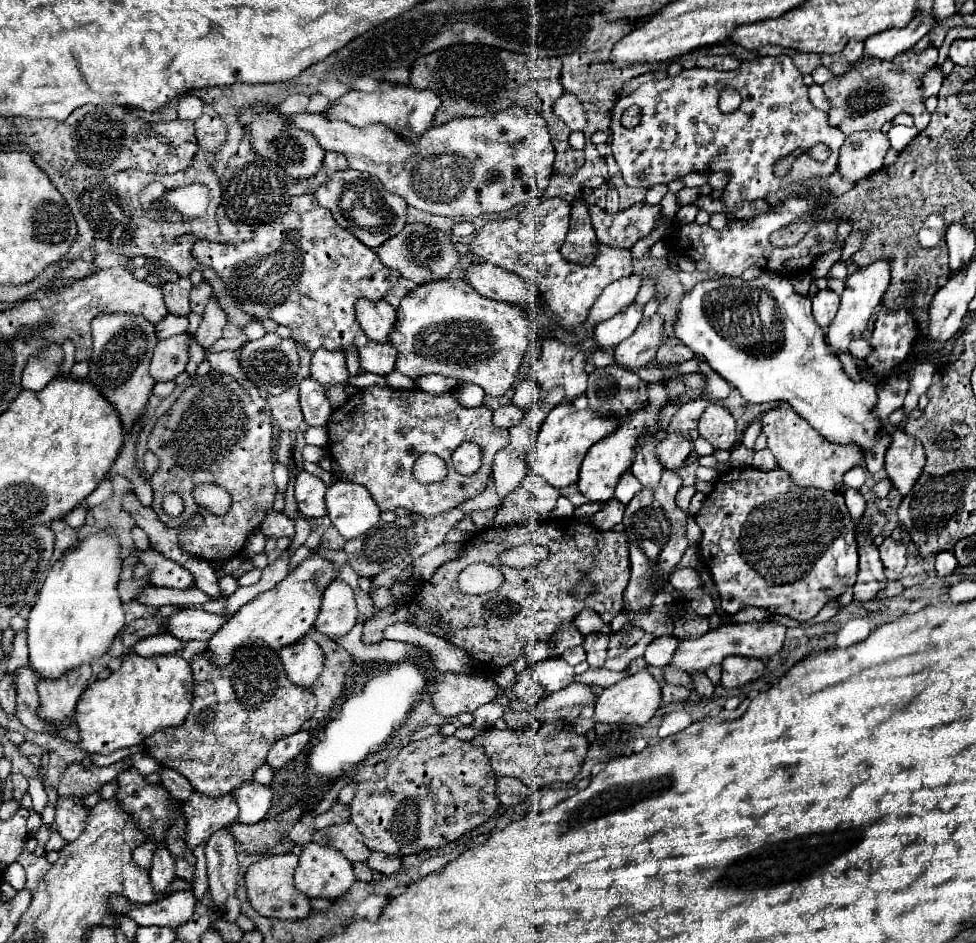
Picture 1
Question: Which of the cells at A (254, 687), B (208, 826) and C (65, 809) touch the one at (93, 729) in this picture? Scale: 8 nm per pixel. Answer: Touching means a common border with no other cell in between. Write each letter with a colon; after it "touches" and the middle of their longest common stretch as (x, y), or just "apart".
A: touches (186, 714)
B: apart
C: apart

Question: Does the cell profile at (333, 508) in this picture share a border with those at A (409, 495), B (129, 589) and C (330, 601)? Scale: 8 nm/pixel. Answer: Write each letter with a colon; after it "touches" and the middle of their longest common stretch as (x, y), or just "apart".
A: touches (368, 493)
B: apart
C: apart

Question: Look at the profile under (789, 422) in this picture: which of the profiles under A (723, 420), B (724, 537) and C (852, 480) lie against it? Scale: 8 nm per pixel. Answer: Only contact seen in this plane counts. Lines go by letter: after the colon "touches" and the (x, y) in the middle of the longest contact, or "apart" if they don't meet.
A: apart
B: touches (805, 486)
C: touches (847, 471)

